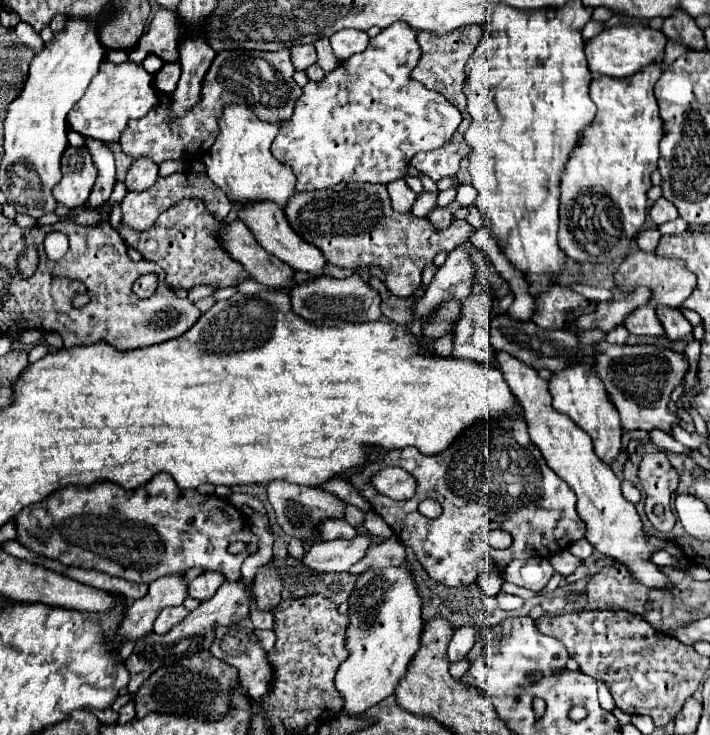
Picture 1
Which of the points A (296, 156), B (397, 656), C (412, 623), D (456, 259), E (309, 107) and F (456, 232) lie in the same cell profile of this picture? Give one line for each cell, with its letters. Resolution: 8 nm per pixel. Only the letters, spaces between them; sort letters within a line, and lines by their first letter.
A E
B C
D
F

